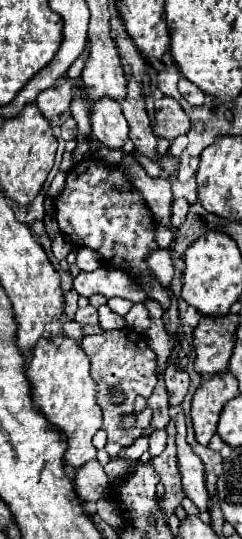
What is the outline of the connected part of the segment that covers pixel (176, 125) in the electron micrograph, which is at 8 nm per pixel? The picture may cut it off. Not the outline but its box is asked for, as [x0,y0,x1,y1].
[153,97,189,141]

